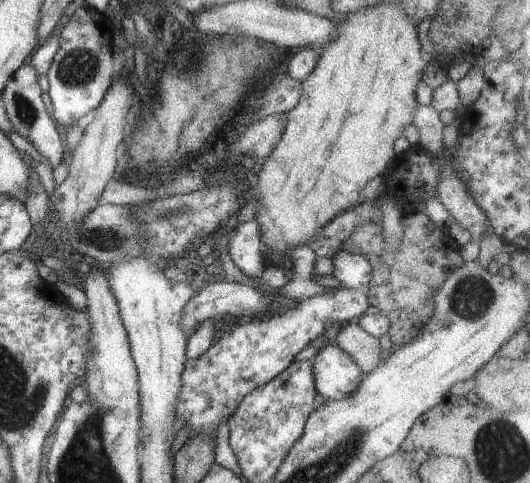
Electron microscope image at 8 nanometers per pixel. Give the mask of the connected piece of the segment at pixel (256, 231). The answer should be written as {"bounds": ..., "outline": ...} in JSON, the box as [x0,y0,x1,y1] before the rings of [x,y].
{"bounds":[228,218,268,278],"outline":[[[256,218],[240,223],[230,233],[228,253],[234,264],[250,278],[259,277],[268,267],[264,260],[264,244],[260,240],[260,226]]]}

